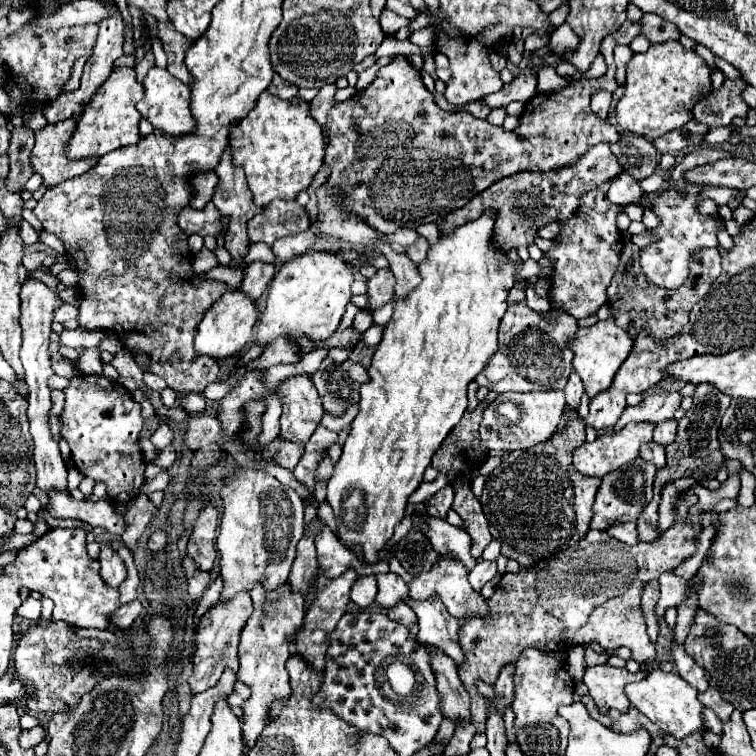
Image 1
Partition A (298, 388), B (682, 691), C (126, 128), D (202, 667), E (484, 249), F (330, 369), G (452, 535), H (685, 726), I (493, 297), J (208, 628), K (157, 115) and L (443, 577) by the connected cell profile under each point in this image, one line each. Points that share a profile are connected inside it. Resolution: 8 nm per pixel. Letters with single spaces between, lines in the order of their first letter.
A
B H
C
D J
E I
F
G
K
L

